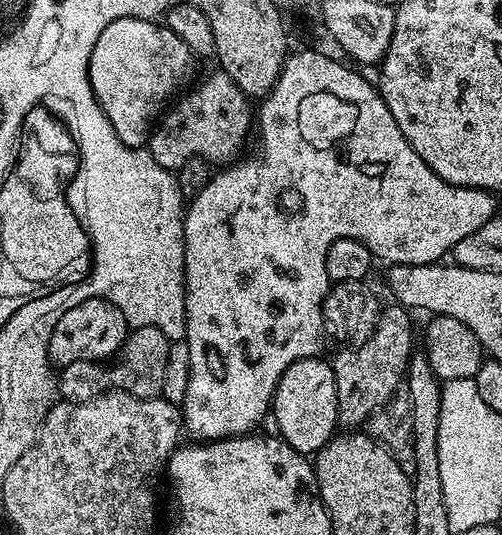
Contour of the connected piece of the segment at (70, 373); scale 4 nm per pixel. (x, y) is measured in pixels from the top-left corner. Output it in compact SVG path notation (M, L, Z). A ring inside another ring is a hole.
M142 327L132 329L123 347L120 348L118 360L115 362L116 373L112 369L104 369L103 364L94 361L75 361L63 366L58 373L58 393L65 401L89 401L98 394L115 388L135 397L159 397L162 391L162 379L166 358L170 356L170 342L158 327ZM116 377L116 382L112 382Z

